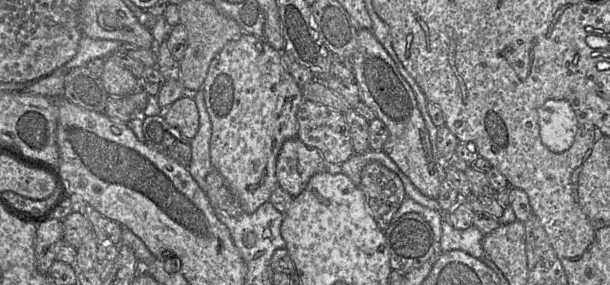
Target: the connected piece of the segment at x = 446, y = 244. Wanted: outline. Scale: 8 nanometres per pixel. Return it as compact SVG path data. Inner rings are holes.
M445 214L442 222L440 250L442 252L462 250L483 262L485 258L492 262L483 248L485 236L486 235L484 235L475 225L472 225L465 230L454 228L448 220L448 215Z

